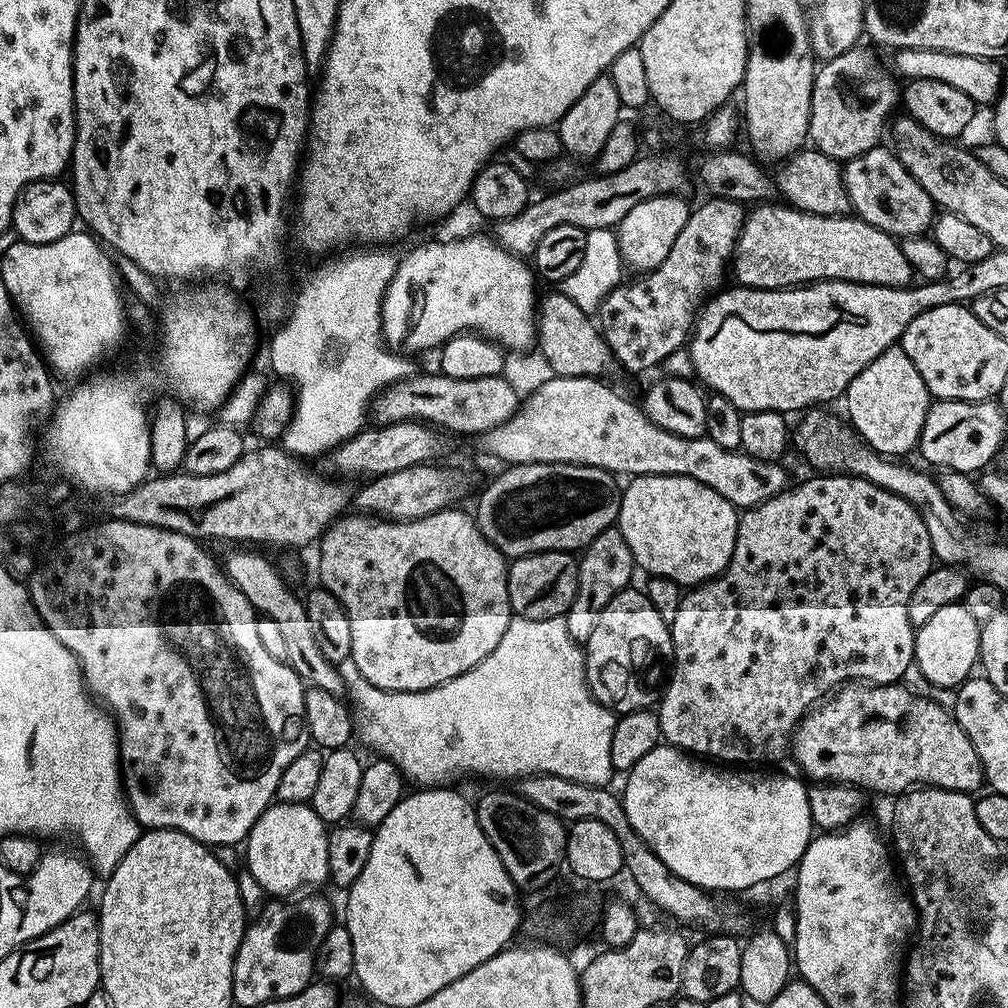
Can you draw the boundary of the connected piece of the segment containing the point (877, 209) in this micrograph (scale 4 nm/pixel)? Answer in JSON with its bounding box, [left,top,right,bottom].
[843,147,934,238]

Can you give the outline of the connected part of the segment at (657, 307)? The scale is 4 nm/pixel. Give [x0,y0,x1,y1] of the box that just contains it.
[598,197,746,372]

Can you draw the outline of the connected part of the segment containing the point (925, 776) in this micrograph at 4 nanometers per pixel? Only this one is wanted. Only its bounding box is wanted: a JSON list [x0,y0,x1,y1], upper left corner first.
[790,682,985,794]

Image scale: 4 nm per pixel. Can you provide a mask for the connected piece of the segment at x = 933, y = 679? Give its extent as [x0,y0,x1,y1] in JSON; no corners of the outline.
[914,602,980,689]

